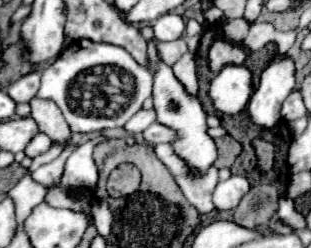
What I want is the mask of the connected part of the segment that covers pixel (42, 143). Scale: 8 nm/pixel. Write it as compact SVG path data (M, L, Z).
M37 134L29 144L27 144L27 148L25 148L25 156L29 156L29 158L35 158L35 156L39 156L39 154L43 154L43 152L47 152L51 148L51 140L45 136L45 134Z

